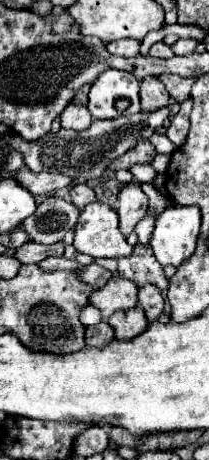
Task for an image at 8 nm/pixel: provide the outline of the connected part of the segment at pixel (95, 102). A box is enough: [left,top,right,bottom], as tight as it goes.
[89,68,139,118]

